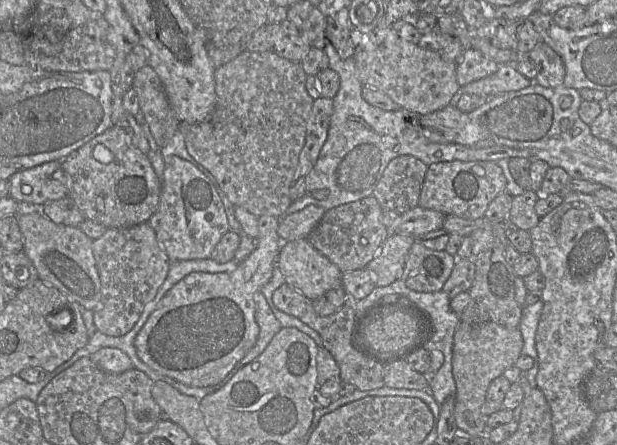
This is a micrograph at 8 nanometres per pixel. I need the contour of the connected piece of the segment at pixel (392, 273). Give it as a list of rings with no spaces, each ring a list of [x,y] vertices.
[[[389,234],[376,256],[366,266],[376,287],[388,286],[401,278],[414,242],[415,238],[409,235]]]

